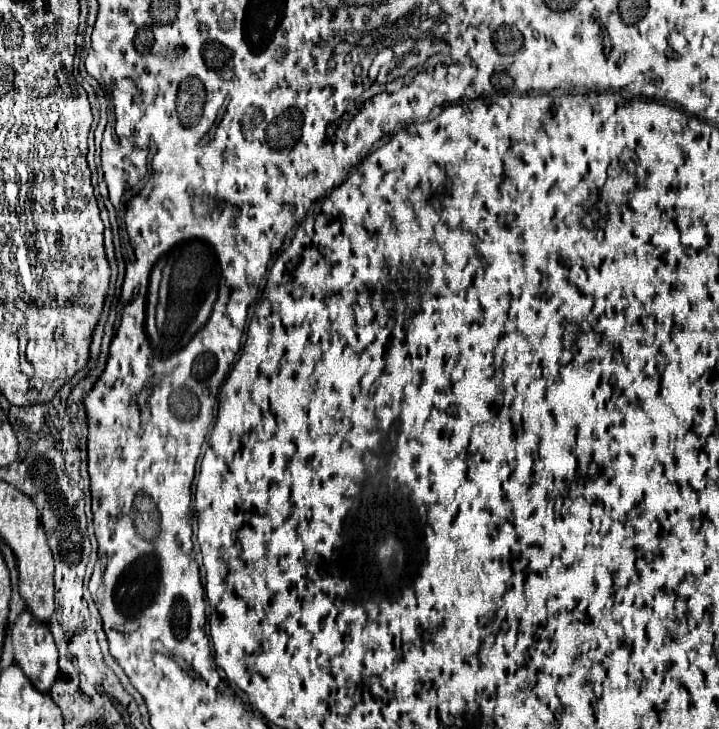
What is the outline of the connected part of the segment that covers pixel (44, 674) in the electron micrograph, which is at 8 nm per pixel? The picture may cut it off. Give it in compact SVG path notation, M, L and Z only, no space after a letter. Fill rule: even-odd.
M23 611L11 631L15 647L15 663L31 679L31 683L47 693L57 679L57 647L45 623Z

